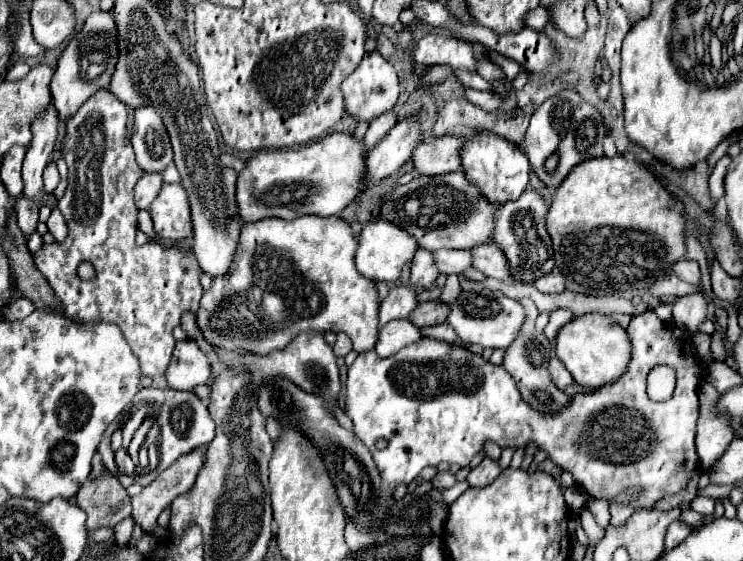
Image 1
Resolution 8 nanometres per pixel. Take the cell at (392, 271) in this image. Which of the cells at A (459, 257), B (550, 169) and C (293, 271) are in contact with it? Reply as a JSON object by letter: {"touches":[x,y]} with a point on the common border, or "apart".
{"A":"apart","B":"apart","C":{"touches":[356,266]}}

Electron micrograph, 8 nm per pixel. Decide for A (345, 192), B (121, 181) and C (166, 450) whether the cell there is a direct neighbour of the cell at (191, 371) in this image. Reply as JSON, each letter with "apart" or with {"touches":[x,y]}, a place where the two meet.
{"A":"apart","B":{"touches":[169,361]},"C":{"touches":[178,390]}}

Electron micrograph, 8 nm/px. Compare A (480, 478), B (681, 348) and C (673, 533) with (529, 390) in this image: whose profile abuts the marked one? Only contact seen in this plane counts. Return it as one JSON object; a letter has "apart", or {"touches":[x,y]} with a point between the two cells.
{"A":"apart","B":{"touches":[527,402]},"C":"apart"}

